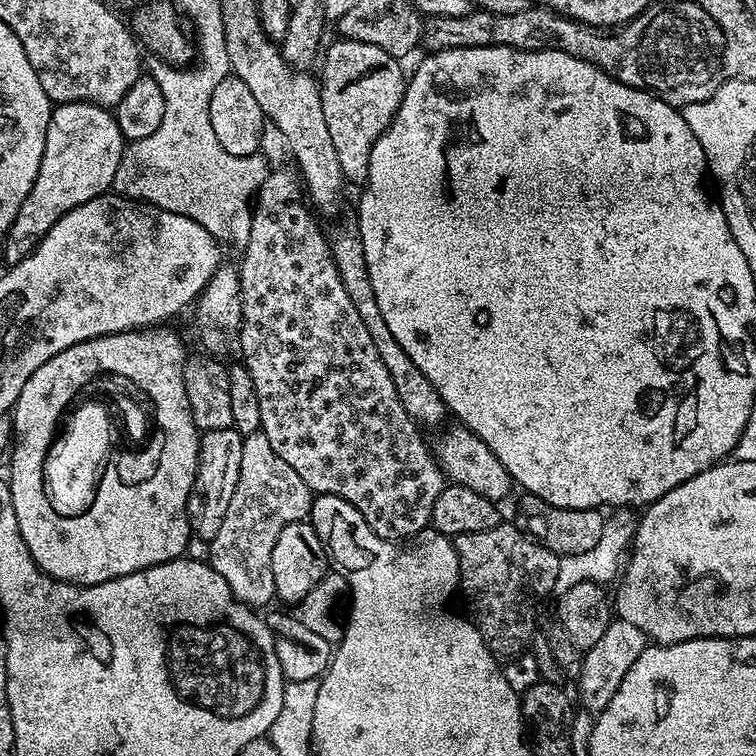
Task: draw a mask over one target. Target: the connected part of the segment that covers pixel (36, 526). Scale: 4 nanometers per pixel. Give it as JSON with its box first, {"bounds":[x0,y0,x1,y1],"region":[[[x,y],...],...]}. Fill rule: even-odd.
{"bounds":[10,326,201,584],"region":[[[168,326],[141,328],[134,332],[116,332],[113,336],[96,336],[92,340],[83,340],[82,343],[70,346],[64,352],[59,352],[57,356],[50,358],[42,366],[38,366],[38,370],[34,370],[34,374],[30,374],[26,386],[22,386],[22,394],[18,394],[18,398],[14,405],[14,411],[11,413],[12,426],[14,429],[14,443],[10,453],[10,465],[12,464],[12,476],[10,475],[12,505],[14,506],[14,514],[18,518],[18,530],[26,542],[30,554],[41,570],[53,576],[56,580],[64,580],[67,584],[101,584],[107,580],[122,578],[126,574],[134,574],[138,570],[146,570],[147,568],[153,568],[154,566],[165,564],[171,560],[179,560],[187,553],[184,551],[188,548],[188,540],[190,541],[188,495],[194,486],[194,478],[196,477],[196,463],[198,462],[201,433],[198,431],[194,418],[190,414],[190,402],[186,398],[186,382],[184,381],[185,359],[186,351],[184,352],[184,344],[180,341],[179,334],[171,332]]]}

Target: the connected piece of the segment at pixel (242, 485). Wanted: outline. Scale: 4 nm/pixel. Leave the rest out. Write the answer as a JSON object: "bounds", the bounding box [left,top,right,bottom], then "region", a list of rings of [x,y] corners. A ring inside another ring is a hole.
{"bounds":[210,430,314,610],"region":[[[263,430],[244,437],[238,486],[234,486],[234,498],[230,498],[230,507],[226,509],[226,522],[222,522],[210,542],[212,568],[226,578],[226,586],[230,586],[241,604],[261,610],[277,599],[272,569],[274,542],[278,542],[278,534],[287,524],[309,519],[313,499],[314,493],[306,486],[302,474],[274,454],[274,446],[270,446],[270,438],[266,438]]]}

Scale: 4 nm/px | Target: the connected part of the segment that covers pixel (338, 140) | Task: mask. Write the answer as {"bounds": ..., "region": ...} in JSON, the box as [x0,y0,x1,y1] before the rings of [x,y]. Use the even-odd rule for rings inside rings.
{"bounds":[318,38,406,186],"region":[[[336,38],[336,41],[330,44],[322,56],[324,69],[318,72],[322,110],[326,114],[326,127],[329,128],[330,138],[334,141],[334,150],[338,153],[338,162],[342,165],[344,179],[349,185],[360,186],[368,178],[374,142],[378,142],[382,133],[391,126],[392,119],[400,108],[406,87],[406,72],[404,76],[404,68],[400,65],[403,63],[397,57],[386,54],[386,50],[373,44],[343,38]]]}

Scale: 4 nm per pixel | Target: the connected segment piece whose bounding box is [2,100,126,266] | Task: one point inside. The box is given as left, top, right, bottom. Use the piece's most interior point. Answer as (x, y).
(83, 148)

